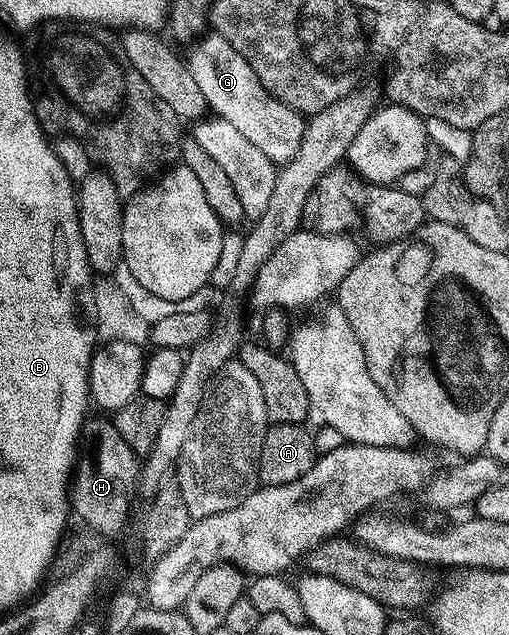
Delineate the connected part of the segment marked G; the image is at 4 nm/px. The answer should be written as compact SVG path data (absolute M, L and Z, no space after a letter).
M211 31L204 34L186 58L208 108L220 119L228 121L243 137L262 150L275 165L284 166L296 157L305 132L304 116L269 96L246 58L225 37Z

